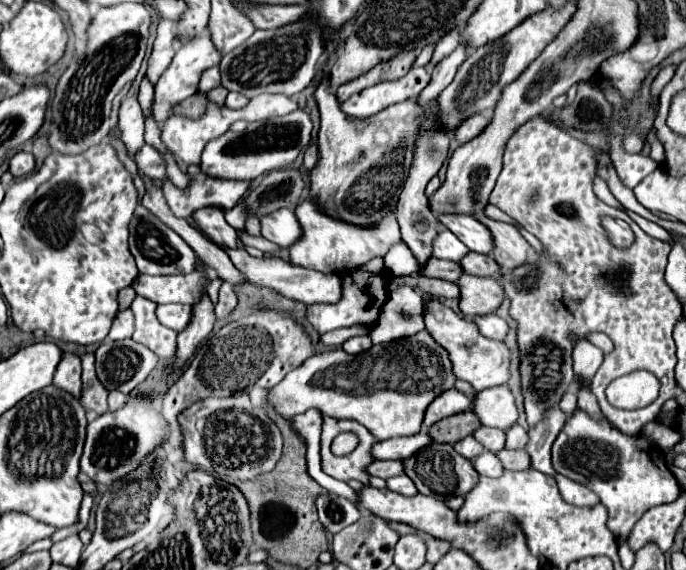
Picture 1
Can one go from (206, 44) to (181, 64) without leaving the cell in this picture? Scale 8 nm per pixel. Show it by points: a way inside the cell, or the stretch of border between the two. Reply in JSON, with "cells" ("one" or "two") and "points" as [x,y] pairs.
{"cells":"one","points":[[194,53]]}

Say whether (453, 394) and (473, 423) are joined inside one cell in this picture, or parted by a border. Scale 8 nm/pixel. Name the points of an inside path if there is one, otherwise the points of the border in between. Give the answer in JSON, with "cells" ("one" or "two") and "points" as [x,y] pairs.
{"cells":"two","points":[[428,431],[438,421],[458,413],[463,413],[472,407]]}

